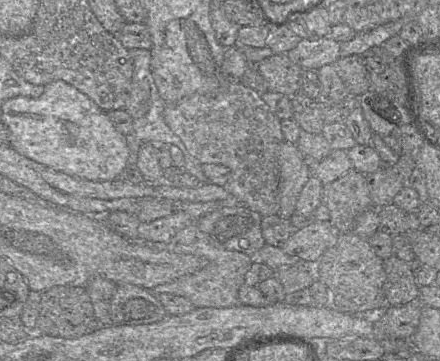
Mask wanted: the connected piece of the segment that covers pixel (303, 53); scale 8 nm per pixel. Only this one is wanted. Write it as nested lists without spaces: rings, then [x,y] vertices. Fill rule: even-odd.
[[[327,37],[316,40],[302,38],[287,52],[289,59],[304,69],[317,70],[339,58],[340,43]]]

